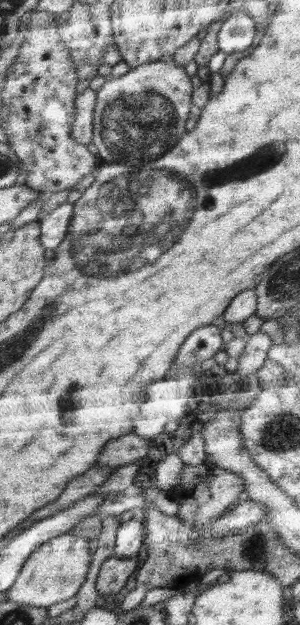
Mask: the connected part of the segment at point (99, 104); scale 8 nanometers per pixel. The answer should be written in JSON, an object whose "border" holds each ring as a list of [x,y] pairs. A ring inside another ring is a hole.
{"border":[[[162,60],[145,63],[138,67],[130,67],[129,72],[120,77],[110,77],[96,92],[97,100],[93,113],[92,142],[98,149],[103,163],[128,165],[146,165],[159,159],[166,151],[170,151],[178,139],[186,133],[184,127],[190,107],[192,107],[192,82],[186,74],[185,66],[179,66],[174,60]]]}

